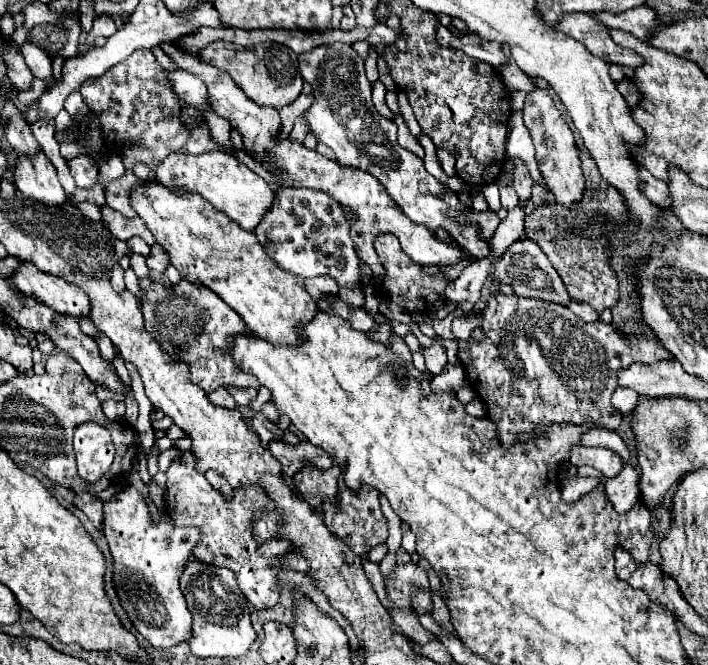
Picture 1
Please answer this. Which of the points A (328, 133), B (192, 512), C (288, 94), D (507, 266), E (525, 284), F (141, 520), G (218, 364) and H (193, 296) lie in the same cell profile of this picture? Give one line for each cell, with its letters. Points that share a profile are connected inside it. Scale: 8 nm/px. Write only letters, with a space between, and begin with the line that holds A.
A
B
C
D E
F
G H

